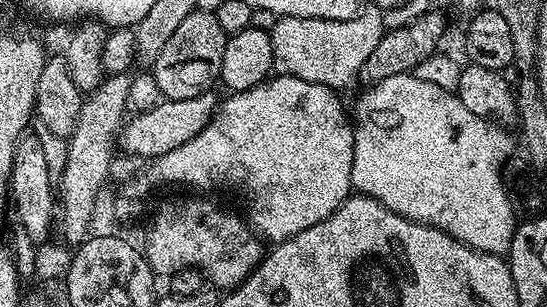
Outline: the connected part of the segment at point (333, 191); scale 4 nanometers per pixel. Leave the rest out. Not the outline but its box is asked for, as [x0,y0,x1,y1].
[148,74,354,244]

